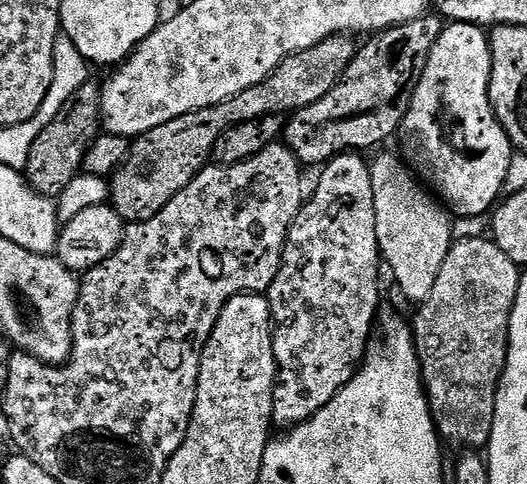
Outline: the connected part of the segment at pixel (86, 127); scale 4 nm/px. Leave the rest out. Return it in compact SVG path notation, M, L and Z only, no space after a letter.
M90 82L75 90L67 106L63 106L63 110L59 110L59 114L55 114L55 118L51 118L51 123L43 129L43 134L35 138L23 170L25 181L40 196L61 196L67 185L82 171L87 150L101 131L101 84Z

